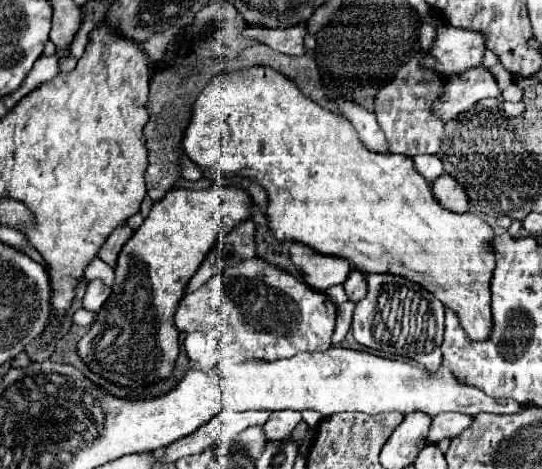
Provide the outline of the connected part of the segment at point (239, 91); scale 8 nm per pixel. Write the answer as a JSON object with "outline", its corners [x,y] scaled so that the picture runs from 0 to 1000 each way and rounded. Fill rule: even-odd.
{"outline":[[[459,143],[459,147],[448,147],[448,151],[426,151],[426,156],[400,160],[367,198],[367,207],[356,224],[356,254],[352,254],[349,271],[341,275],[338,318],[341,318],[345,335],[371,365],[393,360],[393,365],[415,369],[415,373],[448,373],[448,377],[474,382],[493,403],[496,441],[493,441],[489,454],[493,454],[493,467],[496,467],[496,488],[504,493],[504,501],[511,510],[518,510],[518,514],[522,510],[555,514],[570,527],[577,527],[589,539],[637,548],[644,561],[655,565],[655,574],[666,574],[670,582],[721,582],[721,586],[736,586],[736,591],[747,591],[755,599],[766,599],[780,616],[792,616],[792,625],[799,625],[825,659],[836,659],[836,667],[847,676],[847,689],[851,689],[854,706],[862,710],[862,719],[869,727],[899,727],[899,719],[906,714],[910,672],[906,672],[902,608],[906,608],[906,591],[910,591],[910,574],[913,574],[913,539],[910,539],[913,493],[910,493],[910,484],[876,454],[825,450],[814,433],[806,433],[806,424],[795,407],[795,390],[784,390],[784,377],[777,377],[773,369],[762,369],[762,339],[758,335],[740,335],[740,330],[729,330],[729,326],[688,326],[688,322],[673,318],[673,309],[666,309],[666,301],[659,292],[659,279],[651,275],[651,267],[640,254],[633,254],[629,245],[622,245],[622,241],[592,228],[589,220],[574,215],[522,156],[515,156],[500,143]]]}

